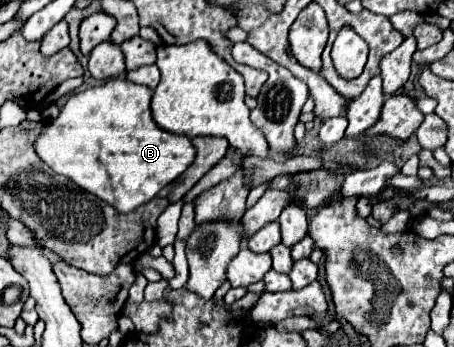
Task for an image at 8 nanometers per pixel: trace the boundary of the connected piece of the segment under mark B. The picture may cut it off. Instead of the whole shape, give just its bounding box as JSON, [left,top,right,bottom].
[36,79,196,213]

